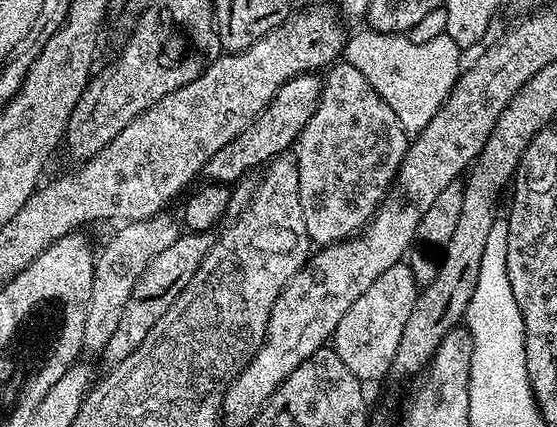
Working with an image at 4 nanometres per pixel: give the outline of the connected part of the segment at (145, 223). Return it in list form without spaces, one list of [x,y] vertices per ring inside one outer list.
[[[164,211],[140,221],[128,221],[120,224],[119,229],[107,241],[107,246],[98,250],[93,271],[93,287],[89,295],[89,307],[85,311],[85,335],[83,348],[90,351],[101,351],[105,343],[109,343],[113,330],[117,328],[121,314],[125,312],[125,303],[129,303],[129,295],[133,292],[133,283],[149,267],[149,259],[153,255],[161,255],[165,247],[170,247],[181,232],[178,220],[170,217],[170,212]]]

